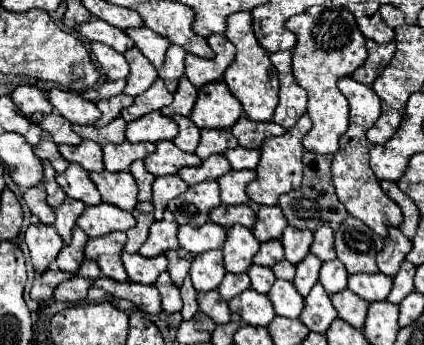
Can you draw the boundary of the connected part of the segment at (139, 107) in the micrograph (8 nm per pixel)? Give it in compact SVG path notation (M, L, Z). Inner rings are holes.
M157 78L147 92L139 94L135 98L135 102L121 112L121 118L125 118L125 122L133 122L133 120L141 118L143 114L149 114L149 112L161 110L163 106L169 106L171 100L173 100L173 94L165 88L163 80Z

